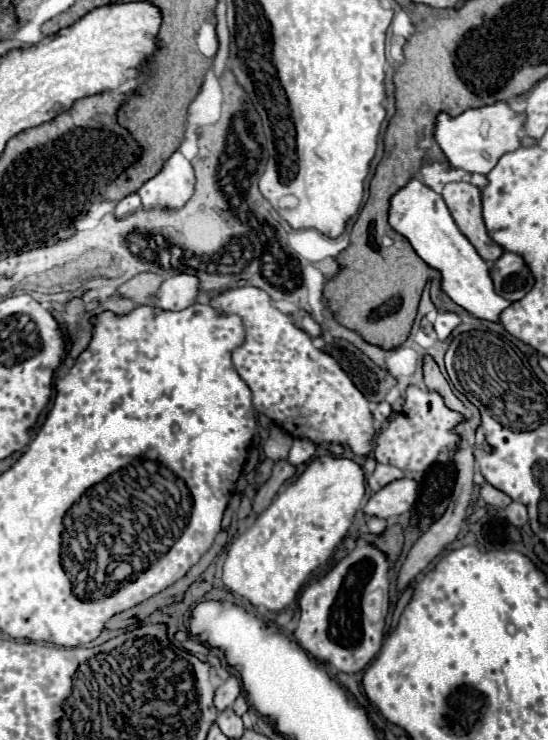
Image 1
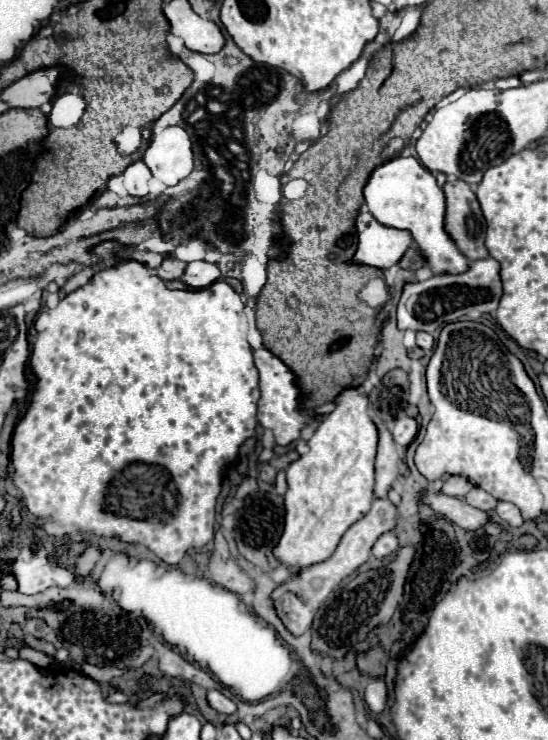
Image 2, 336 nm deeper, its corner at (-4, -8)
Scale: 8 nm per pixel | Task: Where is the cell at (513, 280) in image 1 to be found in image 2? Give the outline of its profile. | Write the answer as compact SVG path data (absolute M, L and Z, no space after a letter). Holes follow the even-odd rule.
M493 257L469 261L469 269L459 275L431 275L425 281L413 281L403 285L403 293L397 305L397 327L401 331L425 331L435 333L445 323L459 321L469 313L493 313L501 299L499 263Z

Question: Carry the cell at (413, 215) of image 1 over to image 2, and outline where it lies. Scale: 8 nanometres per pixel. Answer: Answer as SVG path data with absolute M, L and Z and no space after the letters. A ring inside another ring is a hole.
M399 155L375 167L371 171L363 197L369 213L387 227L409 229L413 233L415 245L427 257L427 267L433 273L463 273L467 271L467 257L455 247L451 237L445 231L445 195L437 187L435 177L427 171L415 157Z

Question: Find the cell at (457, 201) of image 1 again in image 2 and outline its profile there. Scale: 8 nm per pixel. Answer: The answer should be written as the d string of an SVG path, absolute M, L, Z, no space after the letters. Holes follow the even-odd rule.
M447 181L445 193L445 231L457 249L471 261L489 257L485 247L485 219L471 187L461 181Z

